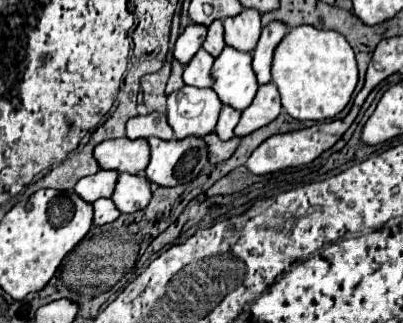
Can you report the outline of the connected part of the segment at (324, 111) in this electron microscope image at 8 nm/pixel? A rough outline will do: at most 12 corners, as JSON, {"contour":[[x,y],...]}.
{"contour":[[291,29],[271,79],[293,119],[333,119],[357,85],[343,35]]}

